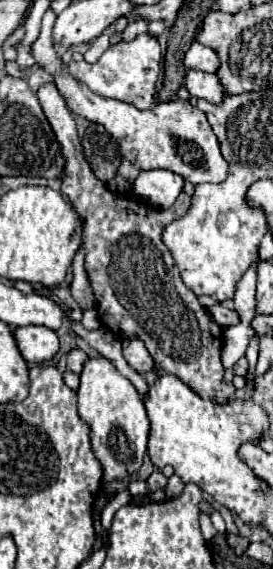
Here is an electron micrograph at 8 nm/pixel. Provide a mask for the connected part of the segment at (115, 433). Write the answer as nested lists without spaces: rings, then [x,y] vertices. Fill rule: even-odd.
[[[100,356],[88,358],[84,362],[78,388],[78,412],[82,420],[90,424],[92,450],[102,462],[104,480],[124,480],[136,474],[146,454],[150,424],[142,396],[134,388],[134,384],[116,370],[112,360]]]

